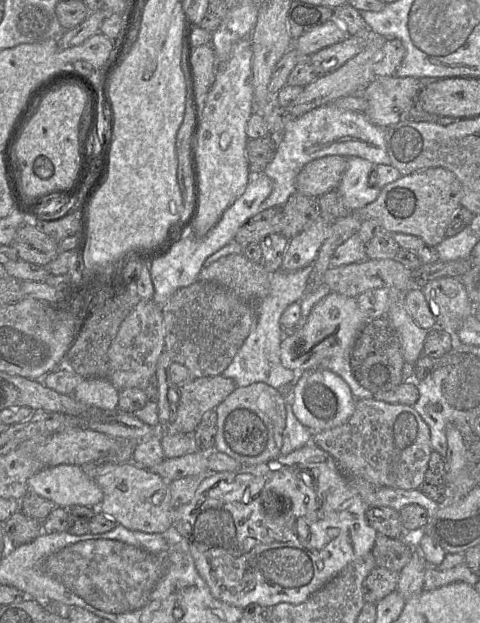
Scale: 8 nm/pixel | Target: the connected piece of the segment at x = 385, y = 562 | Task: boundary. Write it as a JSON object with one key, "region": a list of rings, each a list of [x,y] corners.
{"region":[[[378,534],[371,549],[376,565],[400,572],[411,558],[410,548],[397,538]]]}

